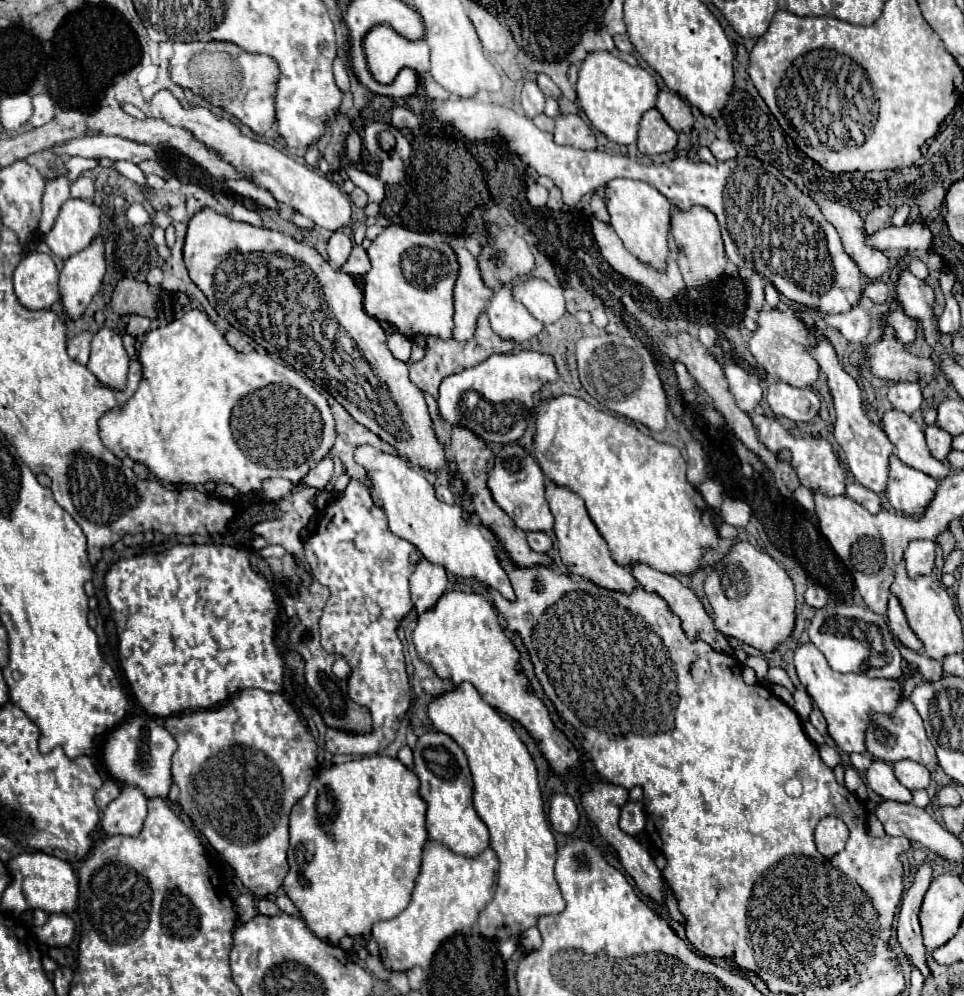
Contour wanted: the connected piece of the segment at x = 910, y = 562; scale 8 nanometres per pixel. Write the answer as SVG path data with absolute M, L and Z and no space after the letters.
M909 541L905 553L903 553L903 561L907 567L907 575L911 579L915 579L917 575L931 575L933 567L935 567L935 541Z

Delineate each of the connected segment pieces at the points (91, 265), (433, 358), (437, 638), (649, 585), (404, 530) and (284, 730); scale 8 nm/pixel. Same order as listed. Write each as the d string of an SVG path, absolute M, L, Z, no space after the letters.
M97 237L91 247L67 259L59 277L59 293L63 313L71 319L79 319L93 295L99 291L106 261L103 257L103 237Z
M483 313L481 317L479 317L479 327L477 327L477 331L475 331L475 337L471 339L471 341L467 341L467 343L459 343L459 341L455 341L455 339L451 339L451 341L443 341L443 339L427 339L427 353L425 353L425 357L419 361L419 363L413 363L413 365L409 365L409 379L421 389L421 391L427 391L427 393L431 393L433 397L437 395L437 389L439 389L439 383L445 379L445 377L449 377L449 375L453 375L453 373L459 373L459 371L463 371L463 369L467 369L469 365L477 365L477 363L481 363L481 361L485 361L487 357L491 357L491 355L495 355L495 353L509 353L509 351L513 351L517 345L515 343L503 343L503 339L499 339L493 331L491 331L491 327L489 327L489 323L487 323L487 315Z
M447 591L427 615L419 615L417 629L413 631L413 645L419 659L427 663L439 679L451 681L455 687L469 681L485 703L501 715L521 723L539 745L539 751L553 773L567 775L583 771L575 745L553 725L549 709L533 693L533 687L521 669L521 653L513 645L509 633L501 627L499 613L487 595Z
M633 563L633 565L631 565L631 573L633 573L633 577L639 581L639 585L641 585L647 593L657 593L659 597L663 597L663 599L669 603L671 611L675 611L675 615L679 615L679 619L681 619L681 623L683 623L683 629L687 631L687 637L689 637L689 639L703 639L703 641L707 641L711 647L715 647L715 651L723 651L723 653L727 653L727 655L733 653L733 647L729 645L729 641L725 639L725 635L719 633L719 631L713 627L713 621L711 621L711 617L705 613L703 603L699 601L699 597L697 597L687 585L683 585L675 575L667 575L667 573L655 571L655 569L651 569L649 565L645 565L645 563Z
M361 445L355 451L355 461L369 471L375 495L381 501L381 507L385 509L389 519L389 529L395 535L413 543L429 563L441 565L455 577L475 579L479 585L491 587L505 599L515 601L511 581L501 561L497 559L497 551L493 541L489 541L489 533L471 519L471 513L467 509L463 509L461 505L453 507L441 503L435 497L435 487L397 455L387 455L371 445Z
M245 689L215 709L171 715L165 719L163 727L177 741L177 751L171 759L171 777L179 787L177 803L183 813L235 869L237 877L251 893L257 897L275 893L289 869L287 847L291 807L307 793L319 769L317 743L311 731L299 721L295 709L281 693L267 693L263 689Z

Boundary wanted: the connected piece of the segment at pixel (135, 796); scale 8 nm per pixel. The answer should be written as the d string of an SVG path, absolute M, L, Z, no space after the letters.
M123 785L117 799L103 811L101 827L111 835L137 835L147 817L147 797L135 785Z

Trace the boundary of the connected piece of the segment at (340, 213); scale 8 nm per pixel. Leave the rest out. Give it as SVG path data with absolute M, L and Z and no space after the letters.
M159 91L153 97L151 105L161 109L161 115L167 123L181 125L181 127L189 129L207 147L219 151L219 155L223 155L223 159L227 159L235 169L245 173L259 187L267 189L279 203L285 203L291 209L299 211L301 215L313 219L313 223L317 227L323 227L323 229L329 229L329 231L339 231L341 227L351 223L351 203L349 203L349 199L339 191L339 187L333 181L323 177L317 169L309 169L307 165L297 163L295 159L291 159L283 151L279 151L279 149L275 149L275 147L271 147L263 141L255 141L255 139L245 137L239 131L237 125L233 125L227 119L219 119L217 115L213 115L205 107L183 109L181 103L169 91Z

